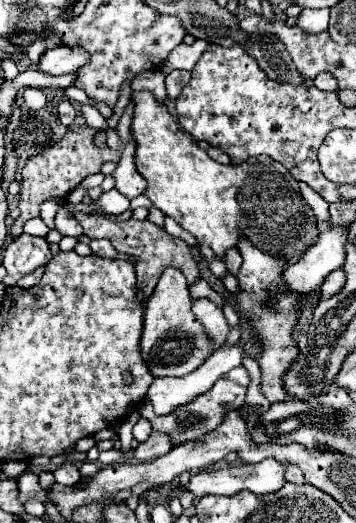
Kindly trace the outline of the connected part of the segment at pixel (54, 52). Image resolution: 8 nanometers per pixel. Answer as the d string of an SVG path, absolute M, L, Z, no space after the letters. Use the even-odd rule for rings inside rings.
M58 46L58 48L50 48L42 54L38 68L44 74L50 76L60 76L60 74L72 74L76 72L80 66L84 66L88 60L88 54L80 48L66 48L66 46Z

